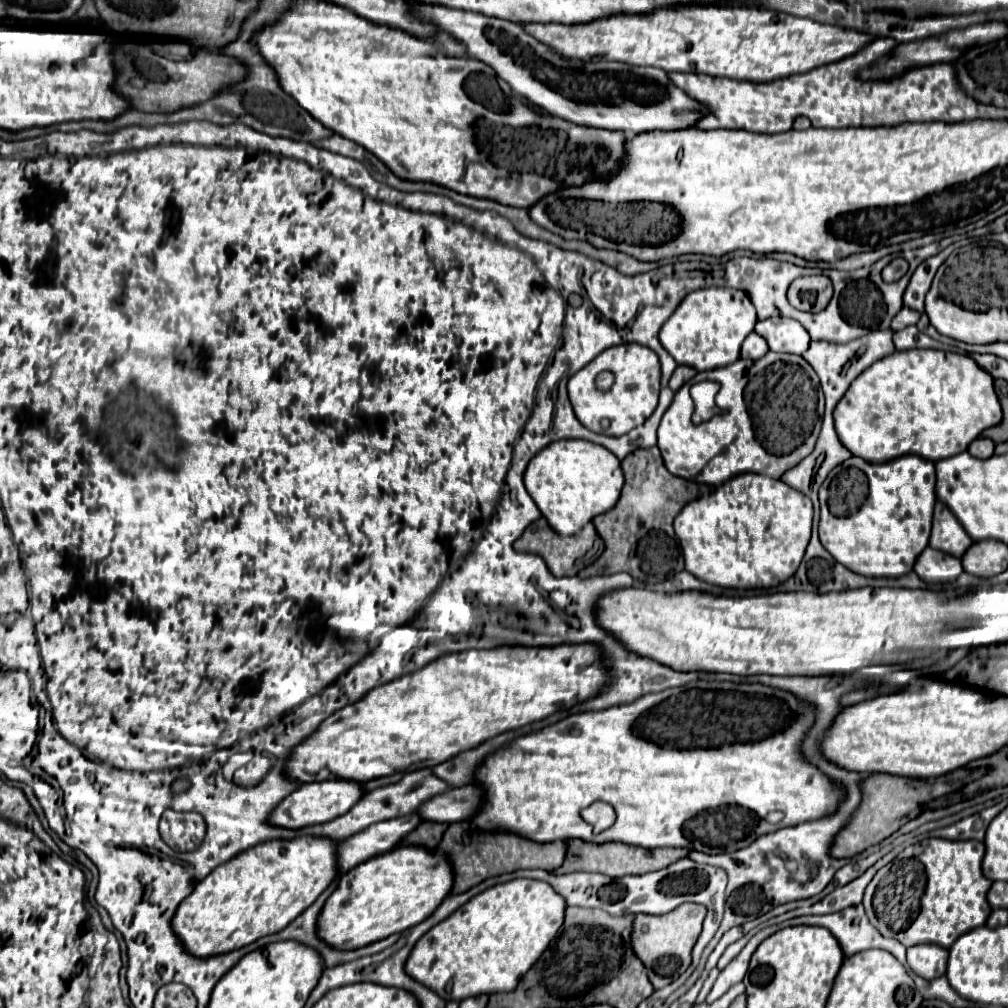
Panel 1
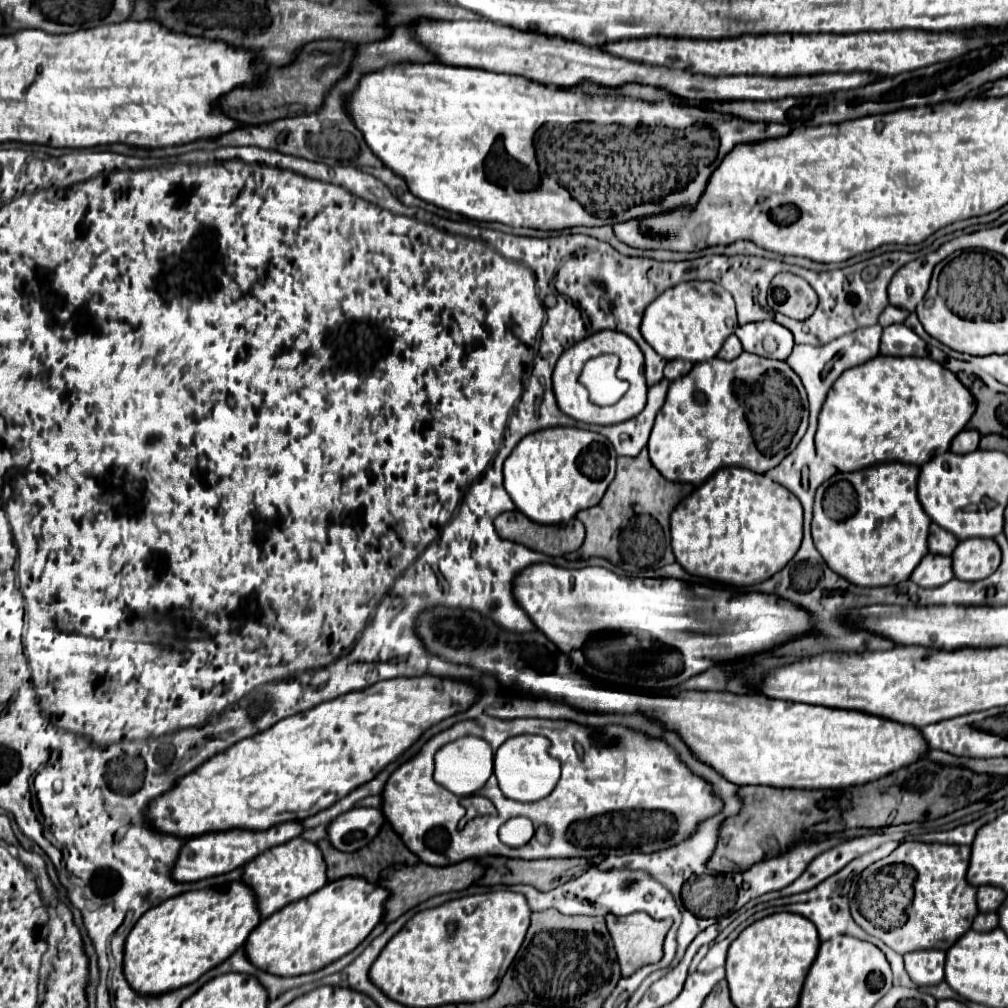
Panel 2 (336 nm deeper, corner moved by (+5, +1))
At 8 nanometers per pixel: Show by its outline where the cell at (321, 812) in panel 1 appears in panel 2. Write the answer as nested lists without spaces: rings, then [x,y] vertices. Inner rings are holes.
[[[291,821],[291,823],[275,825],[267,831],[243,831],[243,829],[235,831],[233,829],[233,831],[205,833],[205,835],[193,837],[183,845],[183,851],[179,851],[179,859],[175,861],[175,867],[171,869],[171,875],[173,875],[171,879],[175,879],[177,883],[193,883],[193,881],[201,881],[201,879],[229,873],[237,867],[243,867],[251,859],[255,859],[259,853],[263,853],[275,845],[283,845],[301,833],[303,833],[301,823]]]

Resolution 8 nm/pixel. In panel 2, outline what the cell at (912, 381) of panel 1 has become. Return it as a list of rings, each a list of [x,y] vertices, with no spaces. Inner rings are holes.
[[[883,357],[847,369],[831,387],[817,423],[815,449],[817,455],[835,465],[843,473],[859,471],[877,463],[899,461],[911,465],[923,465],[931,457],[949,451],[951,439],[967,425],[975,413],[975,399],[955,373],[945,369],[933,359],[921,357]]]

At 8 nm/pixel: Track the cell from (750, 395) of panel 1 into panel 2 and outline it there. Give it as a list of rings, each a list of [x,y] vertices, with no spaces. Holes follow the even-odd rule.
[[[741,353],[737,359],[733,361],[723,361],[723,359],[709,359],[709,361],[703,361],[703,363],[695,363],[693,369],[683,377],[683,379],[677,379],[669,385],[669,393],[667,393],[667,399],[665,399],[665,405],[661,407],[661,411],[657,413],[657,419],[655,419],[655,427],[651,431],[651,437],[649,437],[649,459],[651,463],[657,467],[657,471],[669,479],[669,481],[677,481],[677,483],[693,483],[693,485],[701,485],[705,483],[715,471],[723,469],[723,467],[745,467],[749,471],[755,471],[755,473],[767,473],[769,469],[777,467],[795,447],[797,443],[801,441],[801,437],[805,435],[807,431],[807,419],[809,419],[809,409],[807,409],[807,393],[801,385],[801,379],[795,375],[795,371],[791,367],[787,367],[785,361],[775,361],[775,359],[767,359],[767,357],[759,357],[759,355],[751,355],[751,353]],[[695,391],[703,391],[705,395],[705,401],[699,403],[695,399]]]

